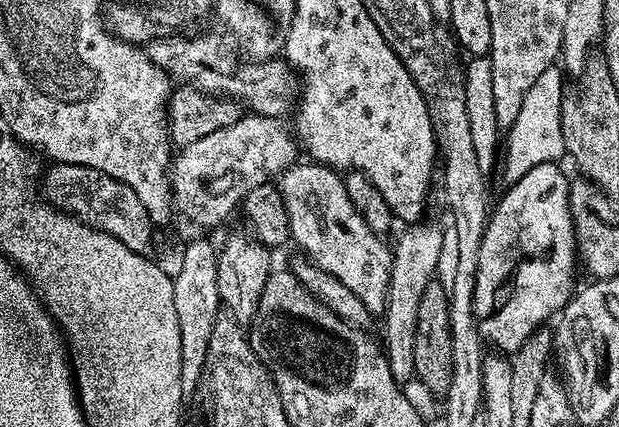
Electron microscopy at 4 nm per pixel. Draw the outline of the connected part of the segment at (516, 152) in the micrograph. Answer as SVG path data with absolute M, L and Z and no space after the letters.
M555 64L544 68L544 73L536 79L536 84L528 88L528 96L524 96L524 108L520 108L520 116L516 124L508 127L510 134L506 138L506 179L507 183L518 182L524 172L532 172L536 164L558 162L566 154L564 132L562 131L562 96L564 86L564 70Z

